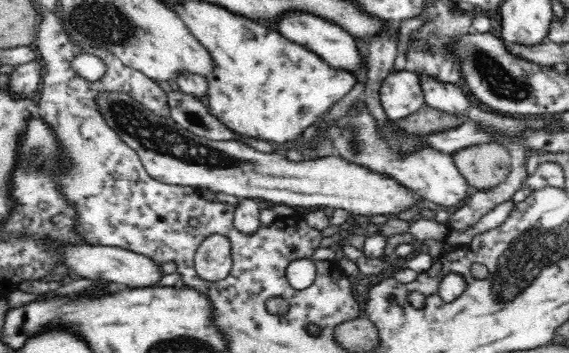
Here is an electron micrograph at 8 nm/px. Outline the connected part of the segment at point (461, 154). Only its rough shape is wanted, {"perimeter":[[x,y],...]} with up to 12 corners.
{"perimeter":[[495,142],[450,153],[477,191],[503,183],[510,153]]}

